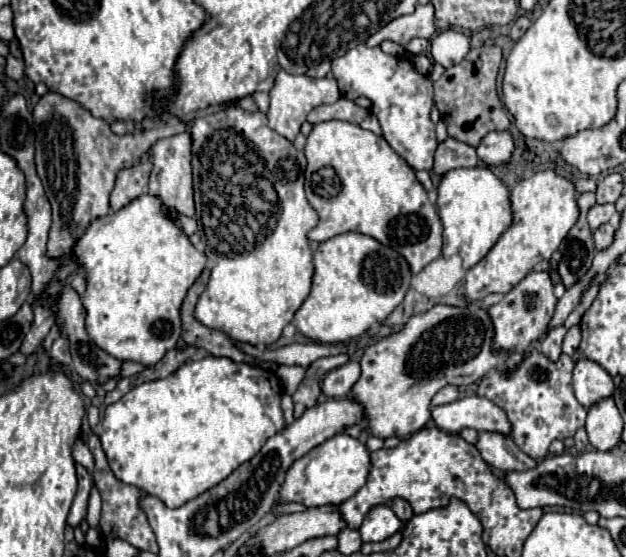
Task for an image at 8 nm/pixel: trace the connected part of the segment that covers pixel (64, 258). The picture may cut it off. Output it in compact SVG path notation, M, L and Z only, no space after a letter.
M47 92L45 96L41 96L33 116L37 126L35 166L45 188L45 196L49 198L53 208L47 256L59 260L59 268L47 284L45 296L57 300L69 276L81 268L75 262L73 254L77 240L87 232L93 220L109 214L109 194L113 190L117 172L121 168L131 168L133 164L139 164L139 160L149 152L155 140L181 134L185 126L177 118L171 118L169 122L157 120L157 124L145 128L143 132L115 136L109 130L107 122L95 118L91 112L85 112L77 102L55 92Z

